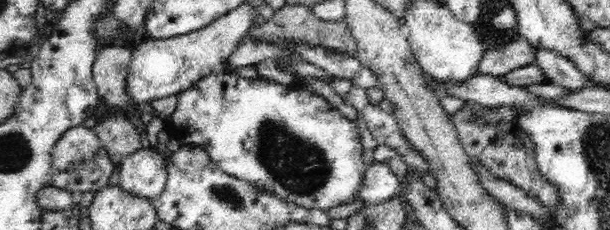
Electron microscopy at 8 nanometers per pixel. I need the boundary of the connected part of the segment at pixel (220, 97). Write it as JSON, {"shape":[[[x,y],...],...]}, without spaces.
{"shape":[[[216,71],[203,77],[198,83],[195,83],[188,89],[177,93],[177,107],[175,112],[170,115],[168,121],[166,121],[165,129],[171,137],[178,138],[183,144],[201,147],[223,172],[282,198],[292,206],[302,206],[308,209],[318,208],[326,212],[331,207],[344,205],[357,199],[357,191],[361,187],[367,164],[362,160],[364,148],[362,147],[362,142],[360,142],[360,133],[358,133],[356,125],[356,121],[349,120],[338,108],[326,101],[326,98],[318,93],[314,93],[313,90],[304,89],[297,80],[283,85],[279,84],[278,81],[268,80],[264,77],[246,78],[241,77],[236,72]]]}

